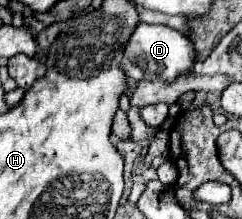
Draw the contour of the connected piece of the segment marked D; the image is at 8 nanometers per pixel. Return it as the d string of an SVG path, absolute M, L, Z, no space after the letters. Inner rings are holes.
M137 24L133 34L129 36L125 50L123 50L123 60L121 60L121 70L129 80L163 80L169 82L177 78L179 74L185 74L187 70L193 68L195 56L193 56L193 46L187 36L181 32L161 26L161 24Z

